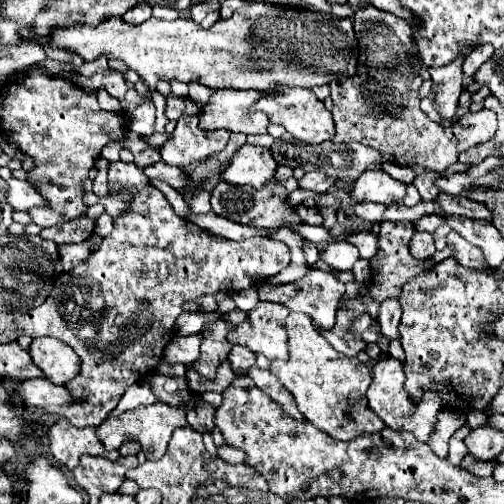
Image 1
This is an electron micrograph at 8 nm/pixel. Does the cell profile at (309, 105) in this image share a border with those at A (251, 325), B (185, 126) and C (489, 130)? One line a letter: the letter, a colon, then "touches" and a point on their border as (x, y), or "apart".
A: apart
B: apart
C: touches (333, 125)

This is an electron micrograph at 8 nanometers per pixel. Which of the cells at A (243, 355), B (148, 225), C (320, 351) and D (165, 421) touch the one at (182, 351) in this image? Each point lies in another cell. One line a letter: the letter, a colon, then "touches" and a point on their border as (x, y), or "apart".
A: apart
B: touches (165, 346)
C: apart
D: apart

